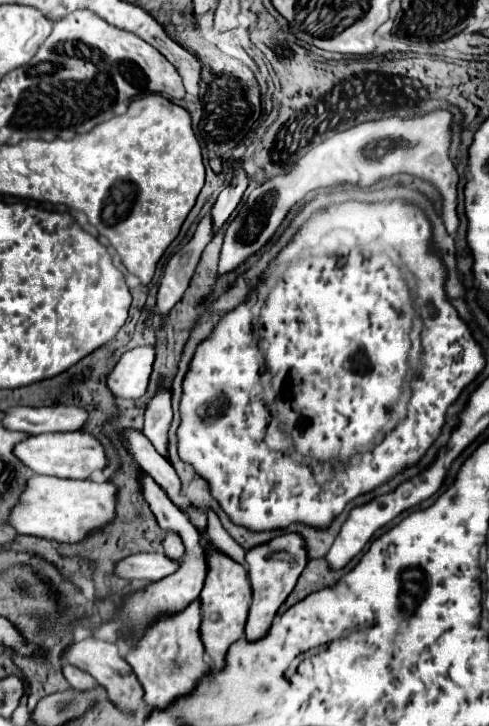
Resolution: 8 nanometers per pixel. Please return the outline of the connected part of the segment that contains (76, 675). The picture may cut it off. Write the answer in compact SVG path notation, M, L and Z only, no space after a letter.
M65 665L63 667L63 675L71 683L71 687L77 689L77 691L91 691L91 689L99 687L99 683L91 675L87 675L85 671L81 671L81 669L73 667L73 665Z

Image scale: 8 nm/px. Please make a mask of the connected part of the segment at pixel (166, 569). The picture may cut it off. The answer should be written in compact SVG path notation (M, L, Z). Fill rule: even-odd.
M137 553L117 563L115 575L123 579L145 579L159 581L181 567L181 561L169 559L165 553Z

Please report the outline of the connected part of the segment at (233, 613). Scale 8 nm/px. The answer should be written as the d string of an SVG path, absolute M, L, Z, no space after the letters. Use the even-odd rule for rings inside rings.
M209 551L207 563L209 563L209 571L207 571L205 587L199 595L201 617L203 617L199 635L205 645L205 653L211 657L213 665L217 669L221 669L225 665L223 661L225 661L227 649L245 635L245 623L247 623L247 615L249 615L249 605L251 605L251 585L247 579L247 569L243 565L235 563L233 559L229 559L227 555Z

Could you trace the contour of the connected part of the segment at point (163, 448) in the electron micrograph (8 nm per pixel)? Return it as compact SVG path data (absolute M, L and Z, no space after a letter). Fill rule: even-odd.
M165 383L159 385L155 397L149 401L145 411L145 427L143 433L153 443L153 447L167 457L167 429L173 419L171 411L171 391Z

